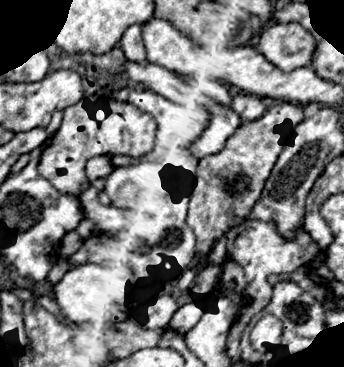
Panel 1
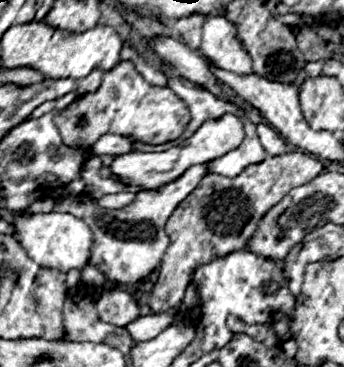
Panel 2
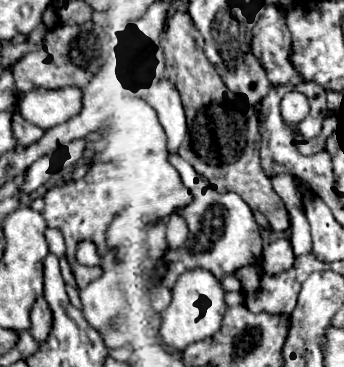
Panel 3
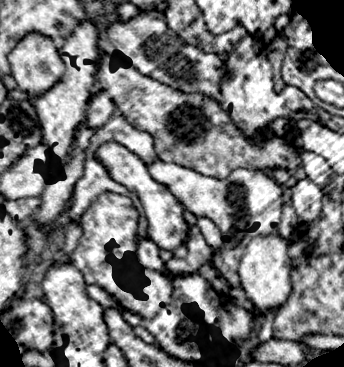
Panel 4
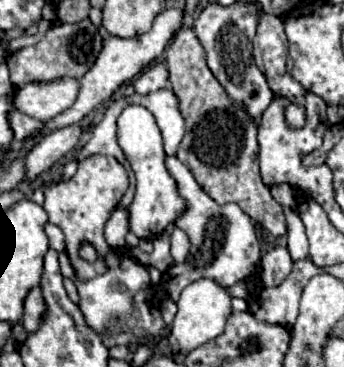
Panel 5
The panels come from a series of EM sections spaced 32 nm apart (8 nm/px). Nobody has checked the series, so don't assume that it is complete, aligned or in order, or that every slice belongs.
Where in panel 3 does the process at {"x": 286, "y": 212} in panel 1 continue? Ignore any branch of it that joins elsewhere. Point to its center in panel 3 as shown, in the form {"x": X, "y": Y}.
{"x": 224, "y": 20}

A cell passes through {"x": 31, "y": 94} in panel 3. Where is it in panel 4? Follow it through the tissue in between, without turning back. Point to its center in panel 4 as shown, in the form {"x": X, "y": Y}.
{"x": 26, "y": 179}

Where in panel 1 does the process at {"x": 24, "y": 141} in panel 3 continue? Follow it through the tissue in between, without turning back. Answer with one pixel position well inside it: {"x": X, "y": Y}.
{"x": 131, "y": 43}

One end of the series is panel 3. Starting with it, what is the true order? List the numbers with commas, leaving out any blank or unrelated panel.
3, 5, 2, 4, 1

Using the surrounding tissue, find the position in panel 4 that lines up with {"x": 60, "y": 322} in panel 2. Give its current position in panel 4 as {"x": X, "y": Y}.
{"x": 331, "y": 253}

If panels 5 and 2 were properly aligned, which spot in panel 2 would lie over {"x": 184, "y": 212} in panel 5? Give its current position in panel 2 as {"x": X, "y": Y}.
{"x": 150, "y": 198}

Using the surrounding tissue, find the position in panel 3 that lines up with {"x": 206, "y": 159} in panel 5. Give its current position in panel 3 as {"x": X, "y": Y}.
{"x": 206, "y": 155}

